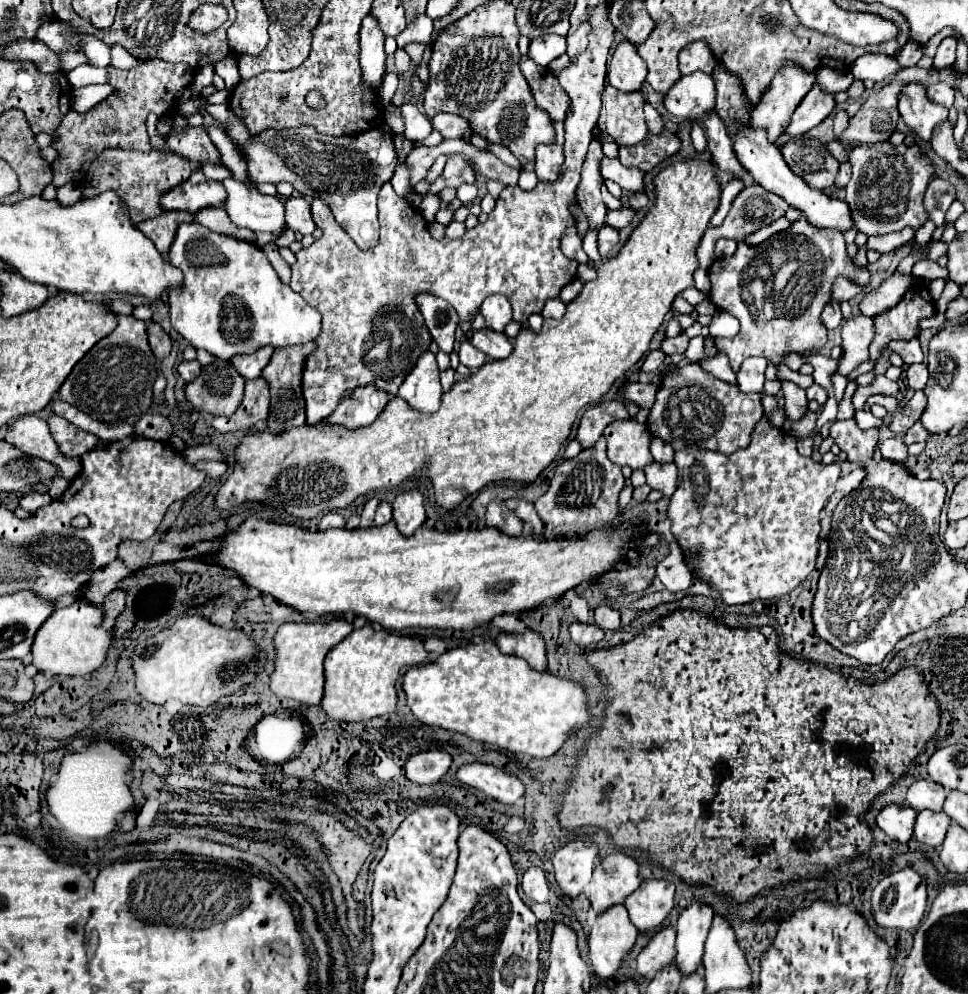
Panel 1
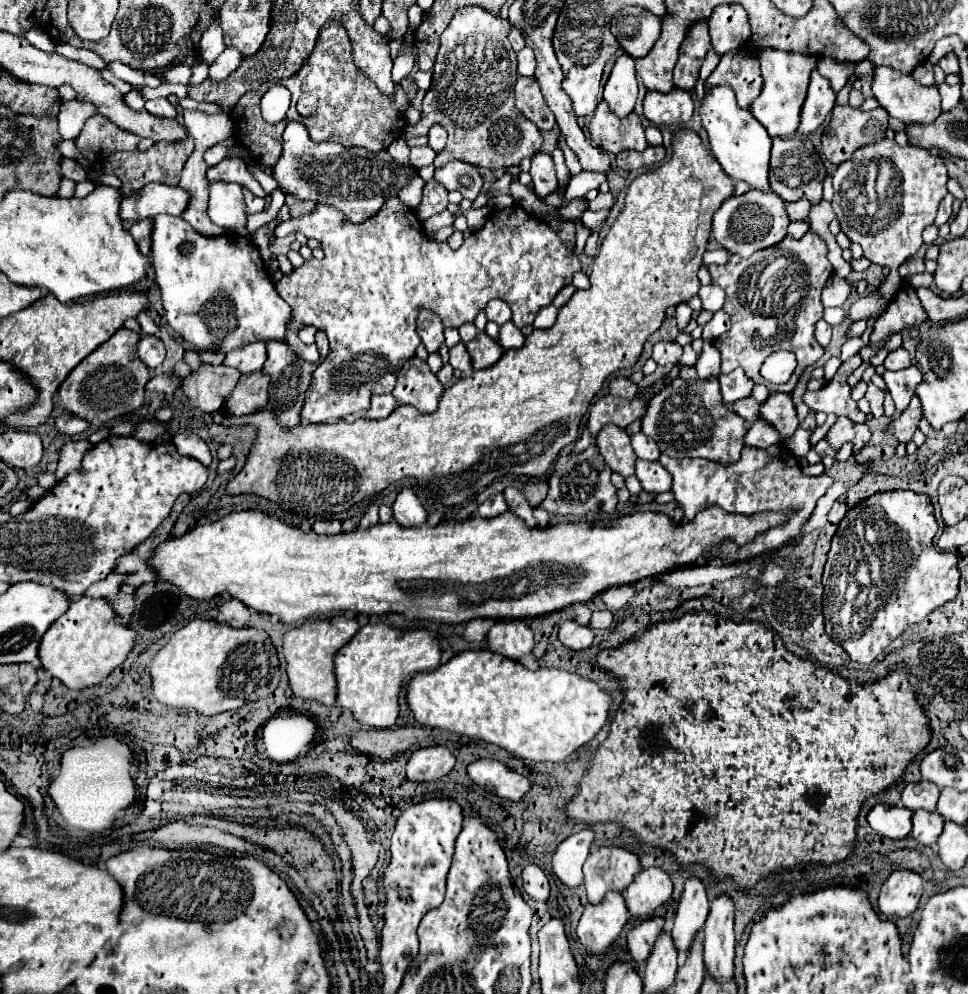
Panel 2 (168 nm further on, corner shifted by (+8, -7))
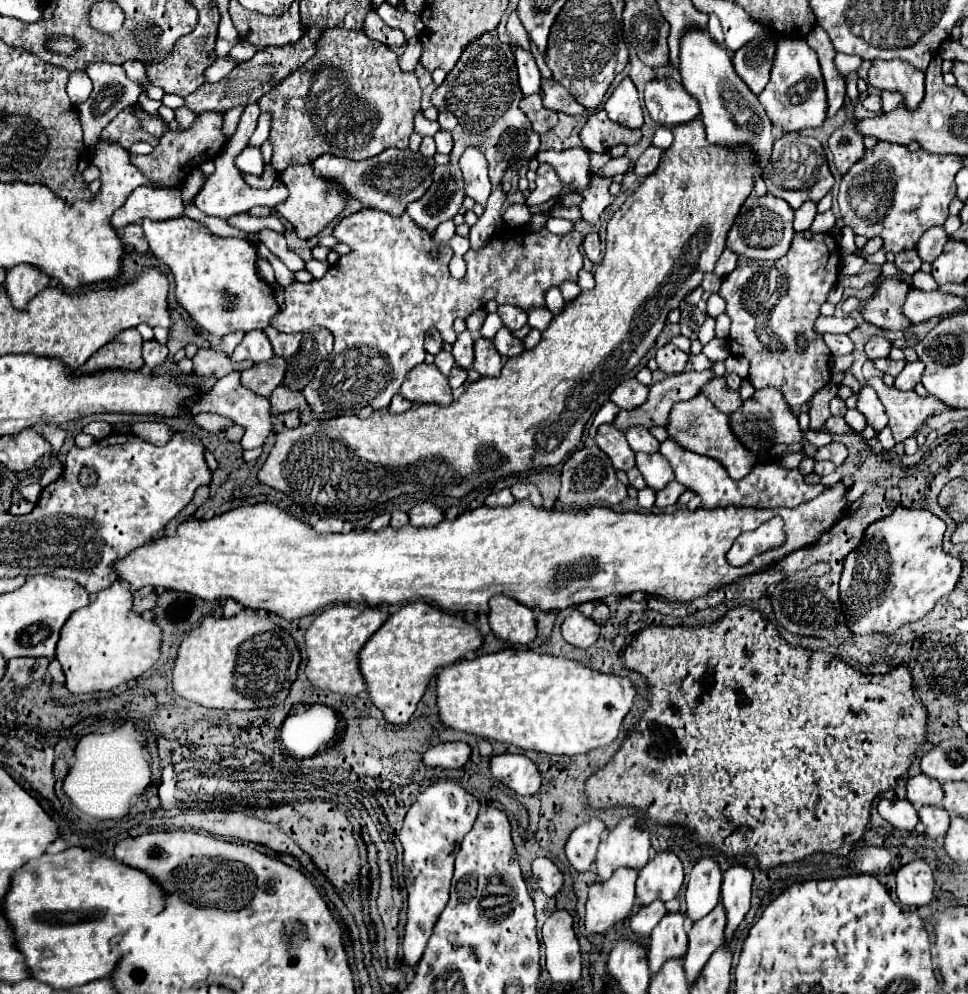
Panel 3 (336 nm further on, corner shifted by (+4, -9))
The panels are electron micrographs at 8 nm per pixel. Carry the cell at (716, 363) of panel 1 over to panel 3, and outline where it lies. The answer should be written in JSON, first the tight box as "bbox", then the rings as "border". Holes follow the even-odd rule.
{"bbox":[703,339,729,361],"border":[[[711,339],[705,347],[703,347],[703,353],[707,355],[709,361],[725,361],[727,355],[729,355],[729,349],[727,349],[727,341],[721,341],[721,339]]]}

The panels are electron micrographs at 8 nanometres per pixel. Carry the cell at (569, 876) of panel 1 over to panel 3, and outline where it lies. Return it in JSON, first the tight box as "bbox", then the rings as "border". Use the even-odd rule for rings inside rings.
{"bbox":[565,817,605,871],"border":[[[593,817],[571,833],[565,845],[565,855],[573,869],[587,871],[591,867],[591,863],[595,861],[595,851],[597,851],[599,837],[603,831],[605,831],[603,821]]]}

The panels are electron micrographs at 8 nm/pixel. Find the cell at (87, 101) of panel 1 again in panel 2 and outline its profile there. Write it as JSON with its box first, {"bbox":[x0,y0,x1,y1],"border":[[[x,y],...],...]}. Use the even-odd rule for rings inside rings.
{"bbox":[124,90,145,111],"border":[[[132,90],[128,95],[124,96],[124,101],[131,109],[135,109],[136,111],[141,111],[145,106],[145,100],[136,90]]]}

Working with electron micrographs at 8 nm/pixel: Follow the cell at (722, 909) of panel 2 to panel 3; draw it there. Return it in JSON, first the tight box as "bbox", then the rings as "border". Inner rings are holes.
{"bbox":[721,865,753,949],"border":[[[741,865],[729,867],[723,875],[723,887],[721,887],[721,903],[725,907],[727,915],[727,927],[725,927],[725,943],[723,947],[729,949],[733,931],[743,921],[745,913],[749,911],[751,903],[751,881],[753,875]]]}

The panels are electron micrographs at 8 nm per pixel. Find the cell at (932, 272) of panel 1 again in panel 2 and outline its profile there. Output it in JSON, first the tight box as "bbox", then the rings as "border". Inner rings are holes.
{"bbox":[899,257,925,277],"border":[[[921,257],[909,259],[909,261],[905,261],[905,263],[899,267],[901,277],[907,277],[907,275],[911,275],[911,273],[923,273],[923,271],[925,271],[925,259],[921,259]]]}

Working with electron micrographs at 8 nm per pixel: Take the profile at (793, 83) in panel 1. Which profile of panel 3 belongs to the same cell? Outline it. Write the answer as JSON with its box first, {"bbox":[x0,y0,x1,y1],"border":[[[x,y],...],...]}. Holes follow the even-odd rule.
{"bbox":[759,37,827,133],"border":[[[793,37],[777,39],[771,79],[767,87],[761,91],[759,101],[765,107],[769,121],[781,127],[783,133],[819,127],[825,121],[827,95],[825,95],[823,75],[817,63],[817,53],[807,45],[805,39],[793,39]]]}

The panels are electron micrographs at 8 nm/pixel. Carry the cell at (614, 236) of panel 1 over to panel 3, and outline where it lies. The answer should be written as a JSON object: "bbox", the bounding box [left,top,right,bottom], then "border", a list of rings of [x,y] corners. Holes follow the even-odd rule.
{"bbox":[583,233,601,263],"border":[[[589,233],[589,235],[585,235],[583,251],[585,251],[585,255],[587,255],[593,263],[597,263],[597,261],[599,261],[601,247],[599,247],[599,235],[597,235],[597,233]]]}

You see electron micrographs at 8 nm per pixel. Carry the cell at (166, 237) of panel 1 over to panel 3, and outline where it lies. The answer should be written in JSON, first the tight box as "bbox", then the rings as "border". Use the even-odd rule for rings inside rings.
{"bbox":[121,225,149,253],"border":[[[127,225],[123,231],[121,231],[121,239],[123,239],[123,245],[129,249],[129,251],[137,251],[137,253],[147,253],[149,251],[149,245],[147,245],[147,239],[143,237],[143,229],[141,225]]]}

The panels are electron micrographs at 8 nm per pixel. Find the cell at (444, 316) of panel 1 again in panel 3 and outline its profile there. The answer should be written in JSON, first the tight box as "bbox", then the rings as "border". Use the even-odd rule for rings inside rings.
{"bbox":[425,327,443,355],"border":[[[431,327],[431,329],[425,333],[425,351],[431,353],[431,355],[435,355],[435,353],[439,353],[441,349],[443,349],[441,333],[439,333],[435,327]]]}

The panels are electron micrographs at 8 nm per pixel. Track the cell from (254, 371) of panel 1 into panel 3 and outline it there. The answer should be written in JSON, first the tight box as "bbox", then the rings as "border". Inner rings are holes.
{"bbox":[231,331,273,363],"border":[[[249,331],[243,341],[237,345],[237,349],[233,351],[231,359],[233,361],[253,361],[253,363],[263,363],[267,359],[273,357],[271,351],[271,343],[267,339],[267,335],[263,331]]]}

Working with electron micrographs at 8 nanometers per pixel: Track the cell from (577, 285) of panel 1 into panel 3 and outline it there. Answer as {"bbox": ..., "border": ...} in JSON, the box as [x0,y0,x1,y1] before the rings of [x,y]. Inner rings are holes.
{"bbox":[559,281,581,301],"border":[[[567,281],[567,283],[561,283],[559,289],[561,289],[561,295],[563,295],[565,301],[573,301],[573,299],[581,293],[579,285],[577,285],[577,283],[569,283],[569,281]]]}

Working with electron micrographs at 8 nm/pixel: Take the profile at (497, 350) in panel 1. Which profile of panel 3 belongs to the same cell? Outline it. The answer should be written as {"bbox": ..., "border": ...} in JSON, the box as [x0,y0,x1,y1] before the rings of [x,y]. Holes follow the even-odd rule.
{"bbox":[473,337,503,377],"border":[[[479,337],[475,341],[475,361],[473,361],[473,369],[479,375],[487,375],[487,377],[497,377],[499,371],[503,367],[503,357],[499,355],[499,351],[495,349],[491,339]]]}

